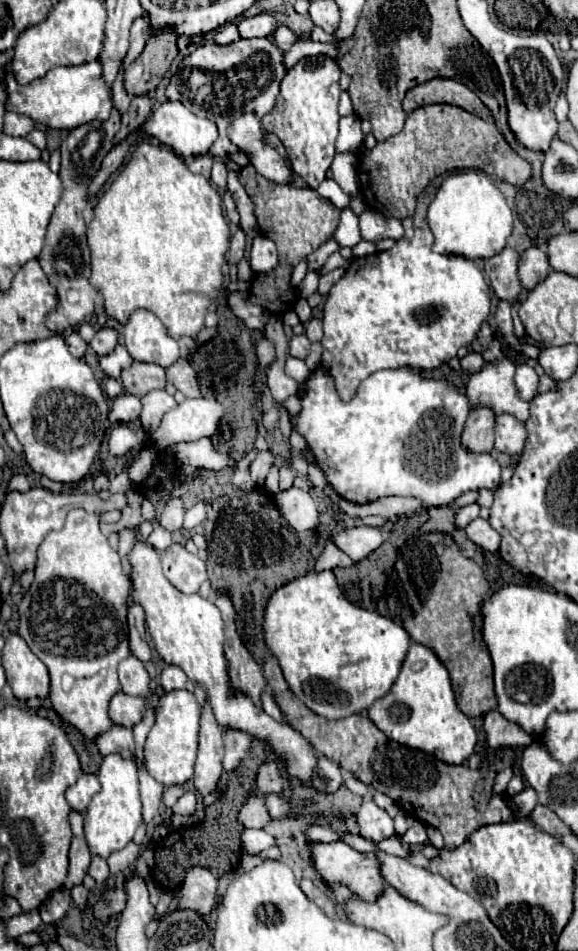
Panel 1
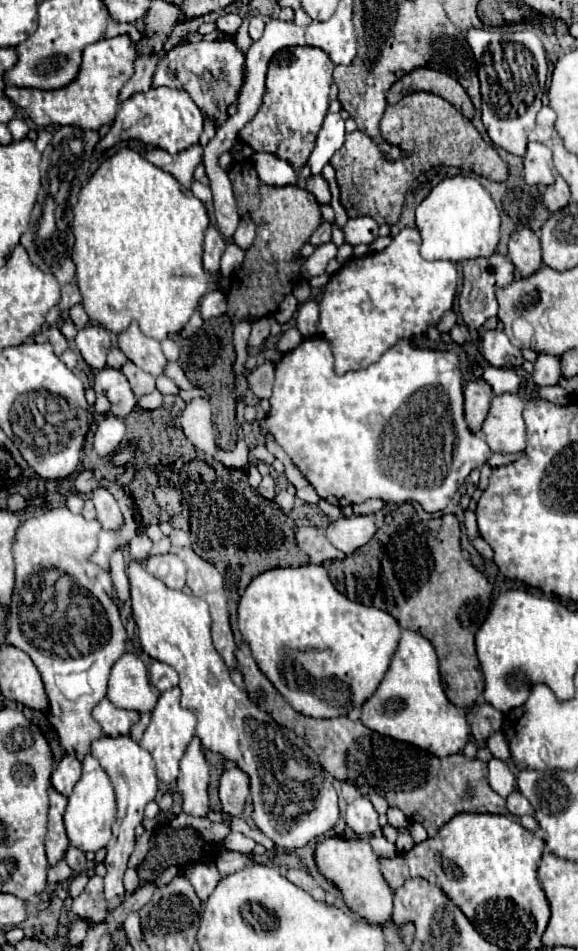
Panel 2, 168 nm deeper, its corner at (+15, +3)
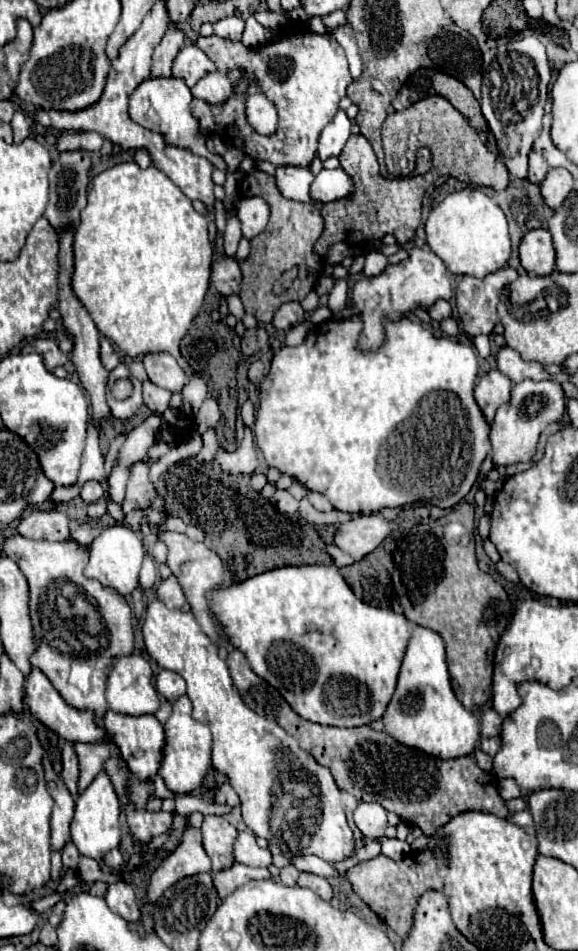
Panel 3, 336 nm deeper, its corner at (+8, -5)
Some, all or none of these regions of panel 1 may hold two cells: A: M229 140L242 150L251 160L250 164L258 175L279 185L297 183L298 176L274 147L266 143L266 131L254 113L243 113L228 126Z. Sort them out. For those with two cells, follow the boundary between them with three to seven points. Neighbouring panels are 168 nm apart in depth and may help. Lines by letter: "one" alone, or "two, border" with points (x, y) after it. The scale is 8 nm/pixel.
A: one

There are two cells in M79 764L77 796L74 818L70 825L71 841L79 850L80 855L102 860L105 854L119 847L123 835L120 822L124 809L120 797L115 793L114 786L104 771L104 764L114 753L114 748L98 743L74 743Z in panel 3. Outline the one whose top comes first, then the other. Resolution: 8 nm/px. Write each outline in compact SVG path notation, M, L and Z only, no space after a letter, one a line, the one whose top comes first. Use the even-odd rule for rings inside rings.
M74 743L79 764L79 778L77 781L77 796L82 794L93 779L104 771L104 764L114 753L114 748L98 743Z
M102 771L75 799L74 818L70 825L71 841L74 842L80 855L100 861L110 850L120 846L124 833L120 822L124 807L120 797L115 793L114 786L106 771Z

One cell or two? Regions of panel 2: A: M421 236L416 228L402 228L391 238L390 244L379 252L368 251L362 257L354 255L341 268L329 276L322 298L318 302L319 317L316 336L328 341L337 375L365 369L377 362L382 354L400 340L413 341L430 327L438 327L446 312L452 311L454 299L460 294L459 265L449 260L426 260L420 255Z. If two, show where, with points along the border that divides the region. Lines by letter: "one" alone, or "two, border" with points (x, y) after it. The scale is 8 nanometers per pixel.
A: one

